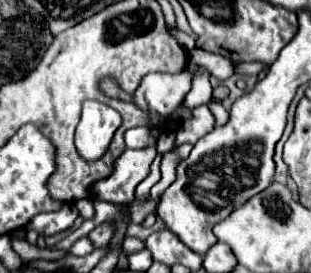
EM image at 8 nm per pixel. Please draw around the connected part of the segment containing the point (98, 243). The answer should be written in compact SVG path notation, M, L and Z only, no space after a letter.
M102 224L102 226L94 228L94 230L88 234L88 238L90 238L90 242L94 244L94 248L102 248L102 246L106 246L106 244L110 242L112 234L114 234L114 226Z

